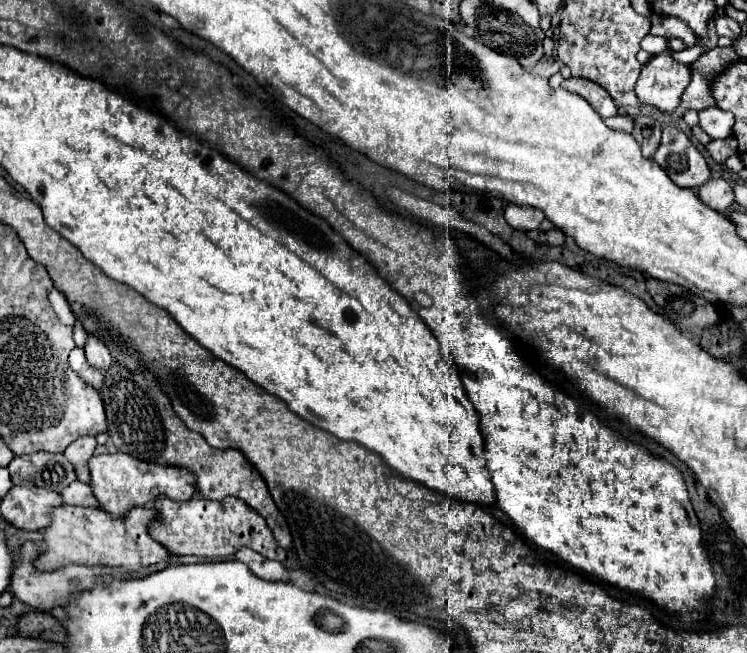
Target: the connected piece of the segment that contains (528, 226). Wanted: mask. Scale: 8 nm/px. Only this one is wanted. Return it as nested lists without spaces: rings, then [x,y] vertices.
[[[509,204],[505,210],[505,220],[517,230],[551,230],[553,224],[545,220],[541,212],[535,208],[521,208],[517,204]]]

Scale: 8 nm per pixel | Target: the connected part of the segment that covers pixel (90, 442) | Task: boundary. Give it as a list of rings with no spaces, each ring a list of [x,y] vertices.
[[[83,436],[83,438],[75,440],[73,444],[69,444],[69,448],[63,452],[65,458],[71,460],[71,464],[73,464],[75,472],[77,472],[77,478],[79,478],[81,482],[85,482],[85,484],[91,482],[87,462],[89,462],[89,458],[93,456],[95,446],[97,446],[97,442],[95,442],[93,436]]]

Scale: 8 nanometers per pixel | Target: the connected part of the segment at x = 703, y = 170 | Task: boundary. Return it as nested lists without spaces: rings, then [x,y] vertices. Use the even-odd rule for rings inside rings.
[[[673,126],[663,128],[663,140],[653,160],[681,188],[697,188],[711,176],[703,154],[693,146],[687,134]]]

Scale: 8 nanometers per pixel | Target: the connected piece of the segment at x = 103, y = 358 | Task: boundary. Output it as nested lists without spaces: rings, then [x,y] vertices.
[[[91,334],[87,336],[87,342],[85,342],[85,354],[87,354],[89,364],[93,364],[95,368],[99,368],[103,372],[109,368],[111,360],[113,360],[105,342],[99,340],[97,336],[91,336]]]

